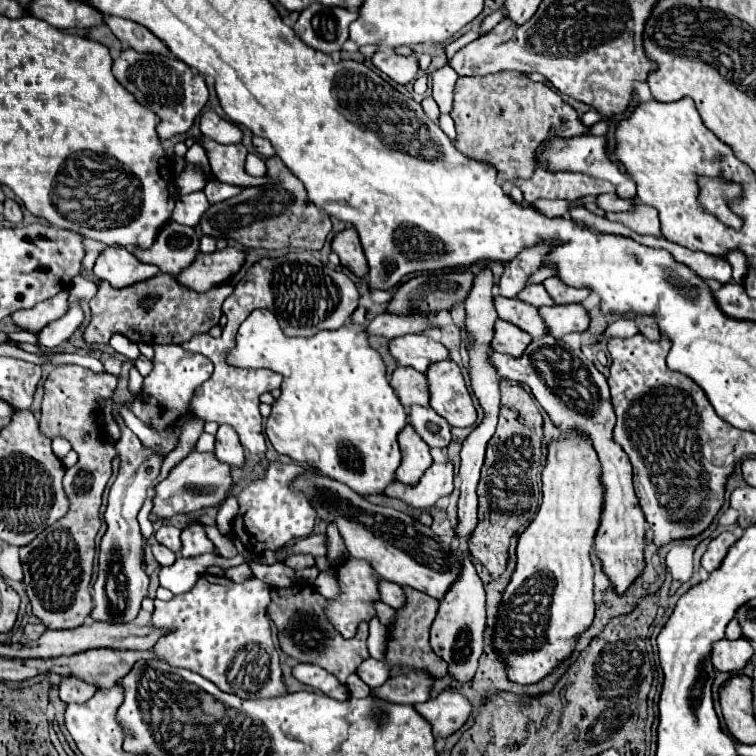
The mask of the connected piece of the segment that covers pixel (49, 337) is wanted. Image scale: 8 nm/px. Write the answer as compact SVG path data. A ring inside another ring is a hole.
M70 301L66 315L62 315L60 319L48 323L40 333L38 333L38 343L42 343L48 349L54 349L58 345L62 345L64 341L70 339L70 335L82 325L84 321L84 311L80 307L78 301Z

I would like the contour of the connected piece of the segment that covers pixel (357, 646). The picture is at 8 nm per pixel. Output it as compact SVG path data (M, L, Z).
M296 583L294 587L272 589L272 603L268 605L268 615L278 627L278 641L280 649L298 663L312 663L320 665L328 673L336 675L340 683L346 683L346 677L356 673L358 665L368 657L366 637L368 637L368 623L360 623L356 635L352 639L344 639L330 623L324 607L328 599L308 583Z

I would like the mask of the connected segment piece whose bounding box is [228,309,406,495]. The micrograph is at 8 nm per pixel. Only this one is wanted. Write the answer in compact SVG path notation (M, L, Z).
M256 309L240 325L236 349L230 353L228 363L236 367L270 367L282 373L282 395L272 405L266 423L266 435L278 453L316 467L358 495L382 495L384 489L396 481L394 473L400 465L396 437L406 427L406 409L386 379L386 367L380 355L368 345L364 327L344 325L334 331L320 331L312 339L286 337L270 311Z

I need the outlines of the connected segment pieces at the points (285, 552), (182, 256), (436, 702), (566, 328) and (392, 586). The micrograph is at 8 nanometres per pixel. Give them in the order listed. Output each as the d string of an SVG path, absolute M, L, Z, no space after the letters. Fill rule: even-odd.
M308 535L300 541L296 541L294 545L288 545L288 547L282 547L278 551L282 555L282 561L290 555L312 555L312 557L322 557L327 555L326 537L324 535Z
M168 221L154 239L154 245L150 249L142 247L128 247L128 249L140 261L158 265L160 271L176 275L194 261L198 253L198 243L200 235L196 235L194 227Z
M442 691L438 697L416 703L414 709L432 725L434 737L450 737L468 719L472 707L466 697L456 691Z
M552 305L552 307L540 307L540 317L544 319L544 325L548 327L548 333L552 337L564 337L574 331L586 331L588 329L588 313L582 305Z
M380 579L378 581L378 593L380 593L380 599L390 605L390 607L402 607L404 605L404 591L400 589L400 585L396 583L390 583L390 581L384 581Z

